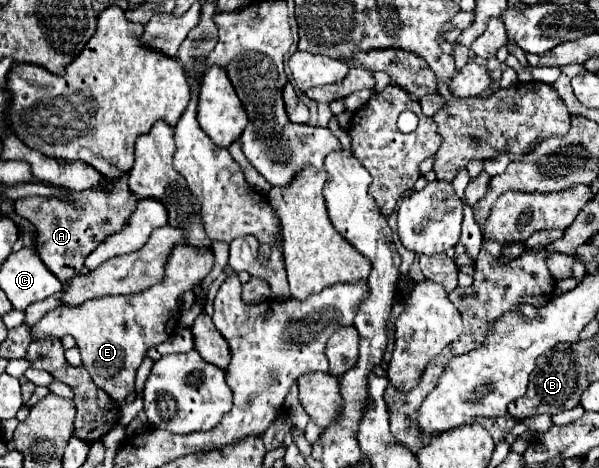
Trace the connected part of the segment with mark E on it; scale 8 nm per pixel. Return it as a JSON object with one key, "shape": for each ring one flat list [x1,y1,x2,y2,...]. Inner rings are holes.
{"shape":[[178,244,172,248,166,260,164,280,160,284,138,294,94,298,74,308,58,306,32,326,32,340,62,338,70,334,82,354,82,366,88,370,94,384,112,396,112,400,122,402,128,392,134,390,136,368,144,360,148,348,168,340,176,330,180,320,178,296,186,290,192,290,196,282,206,278,212,266,214,254,210,250,196,250]]}

